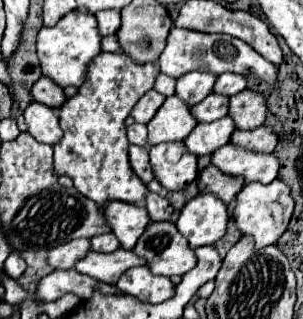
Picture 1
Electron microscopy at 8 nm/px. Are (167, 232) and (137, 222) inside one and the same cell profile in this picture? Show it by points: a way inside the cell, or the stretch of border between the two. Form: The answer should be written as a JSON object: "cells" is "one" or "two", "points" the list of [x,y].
{"cells":"two","points":[[133,250],[135,248],[135,245],[139,242],[140,236],[143,235],[143,233],[147,230],[148,224],[151,224],[152,222]]}

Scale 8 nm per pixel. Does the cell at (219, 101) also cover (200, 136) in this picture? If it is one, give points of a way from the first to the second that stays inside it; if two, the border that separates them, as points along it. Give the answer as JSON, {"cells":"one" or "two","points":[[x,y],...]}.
{"cells":"two","points":[[198,122],[217,121],[217,119],[222,119],[223,117],[228,116]]}

